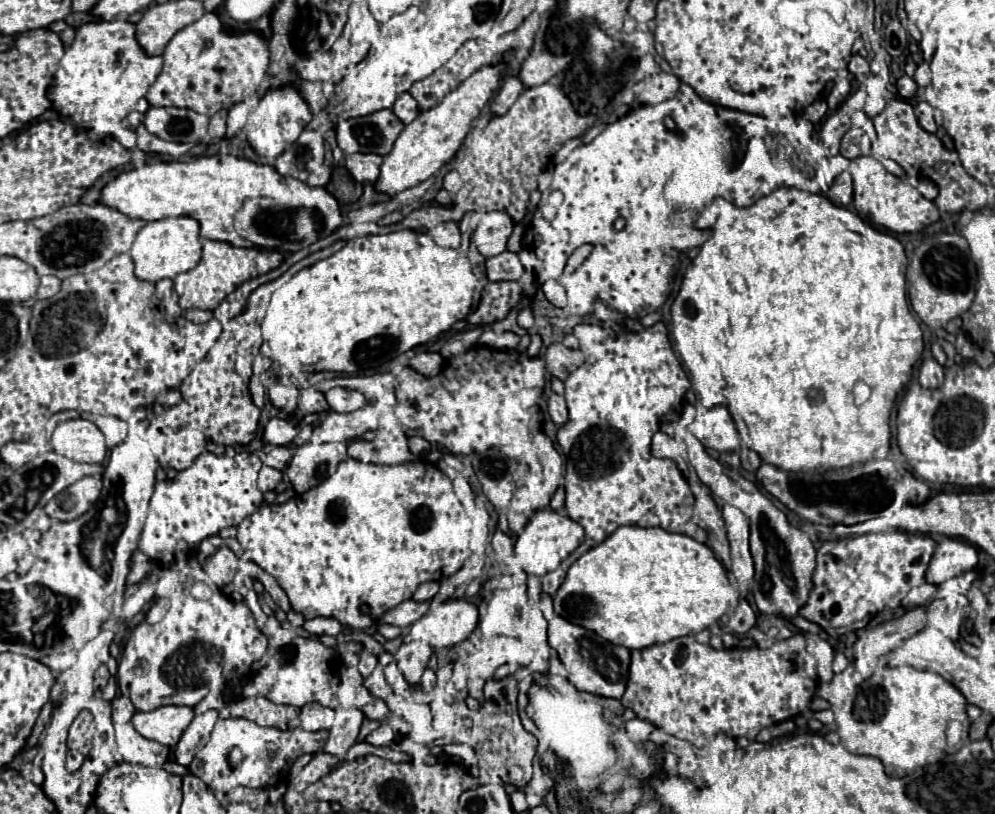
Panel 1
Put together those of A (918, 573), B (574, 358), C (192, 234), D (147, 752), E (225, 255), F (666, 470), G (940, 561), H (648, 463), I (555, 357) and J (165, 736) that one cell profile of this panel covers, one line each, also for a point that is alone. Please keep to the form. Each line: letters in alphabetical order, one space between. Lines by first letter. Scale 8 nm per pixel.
A
B I
C
D
E
F H
G
J

